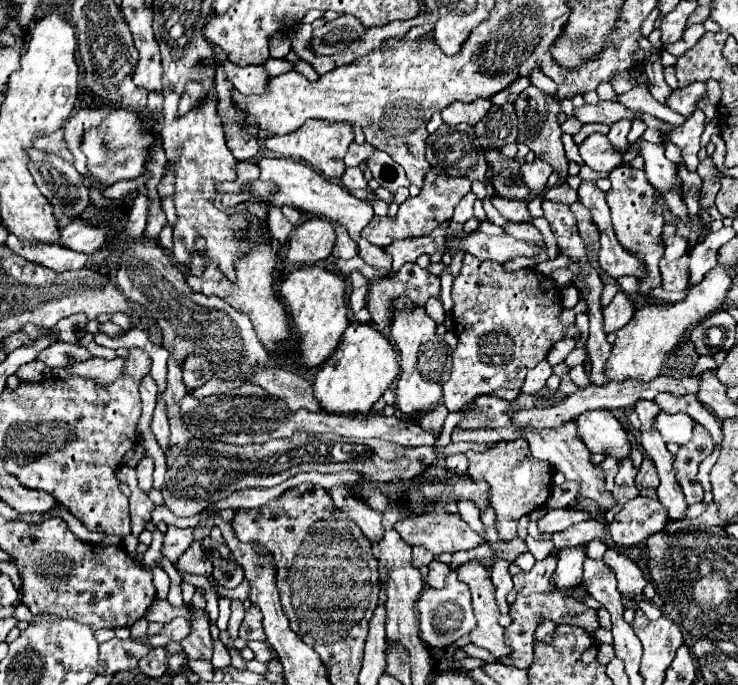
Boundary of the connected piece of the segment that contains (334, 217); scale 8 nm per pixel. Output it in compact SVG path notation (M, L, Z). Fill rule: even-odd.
M262 158L262 160L258 162L258 168L260 168L260 178L262 178L262 180L270 180L270 182L276 184L276 190L274 190L274 192L270 194L270 198L268 198L268 202L270 202L272 206L278 206L278 208L282 208L282 206L292 206L292 208L296 208L296 210L304 210L304 212L310 212L310 214L314 214L314 216L322 216L322 218L326 218L326 220L330 220L330 222L342 224L342 226L348 230L350 238L356 240L358 250L360 250L360 258L362 258L366 264L370 264L370 266L374 266L374 268L390 268L390 262L392 262L392 260L388 260L388 254L384 254L382 248L370 244L368 240L364 240L364 238L360 236L362 228L364 228L364 226L372 220L372 216L374 216L372 206L370 206L368 202L354 198L352 194L348 194L348 190L344 190L344 188L338 186L338 184L332 184L328 178L324 178L324 176L318 174L316 170L312 170L308 164L304 164L304 162L300 162L300 160L294 160L294 158Z

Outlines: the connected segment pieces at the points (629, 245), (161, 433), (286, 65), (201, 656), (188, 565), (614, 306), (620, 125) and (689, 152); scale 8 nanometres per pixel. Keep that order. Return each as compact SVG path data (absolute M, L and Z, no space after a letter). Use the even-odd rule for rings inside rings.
M618 166L616 170L610 172L608 178L612 182L612 188L606 192L606 202L608 202L610 214L612 214L614 234L626 250L632 250L632 252L640 254L640 258L644 258L644 264L648 266L648 278L638 280L638 284L640 284L644 302L652 302L652 298L648 296L648 290L654 286L660 286L658 262L662 258L660 246L662 246L662 226L664 226L662 208L656 204L658 194L646 180L644 170L634 170L632 166Z
M158 402L156 404L156 410L154 410L154 418L152 418L152 424L150 424L158 444L166 450L168 448L168 418L166 418L166 410L164 410L164 402Z
M268 60L266 64L266 72L270 74L270 76L278 76L278 74L282 74L282 72L288 72L290 68L292 68L292 64L290 62L286 62L286 60Z
M194 610L196 620L192 622L192 634L182 642L184 652L192 660L212 660L214 654L214 640L208 630L208 616L204 610Z
M202 540L192 542L192 546L180 556L180 562L176 564L178 570L182 572L194 572L194 574L202 574L202 576L210 576L212 574L212 566L210 560L202 548Z
M622 290L614 296L612 304L604 308L604 328L606 332L612 332L612 330L620 330L628 318L632 318L636 310L636 302L632 298L628 298Z
M620 120L616 124L610 126L610 134L608 134L608 140L612 142L612 146L616 150L628 150L630 148L630 142L628 142L628 132L630 132L630 124L628 120Z
M696 110L680 128L676 128L670 134L670 142L674 142L682 150L682 158L688 166L690 172L696 172L700 160L698 160L698 150L700 150L700 136L706 126L706 116L702 110Z

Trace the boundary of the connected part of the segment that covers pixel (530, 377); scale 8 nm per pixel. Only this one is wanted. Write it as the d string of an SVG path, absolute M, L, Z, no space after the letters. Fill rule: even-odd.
M546 360L540 362L540 364L536 364L534 368L528 370L526 380L522 384L522 392L526 392L526 394L540 392L546 386L546 380L550 378L550 374L552 374L552 366Z

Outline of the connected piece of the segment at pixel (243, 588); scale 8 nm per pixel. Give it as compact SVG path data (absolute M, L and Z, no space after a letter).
M245 579L243 582L234 589L226 589L223 586L218 585L217 593L222 597L228 597L229 599L239 599L242 602L246 600L251 591L250 583Z

